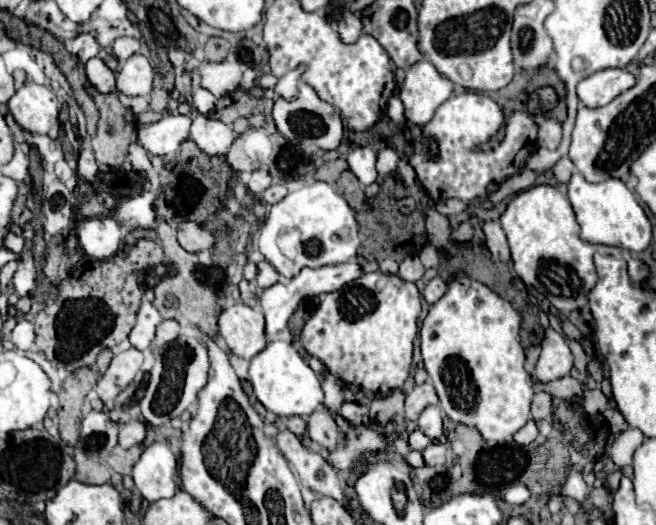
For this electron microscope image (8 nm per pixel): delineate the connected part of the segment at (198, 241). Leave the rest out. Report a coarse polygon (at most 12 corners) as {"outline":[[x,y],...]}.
{"outline":[[182,222],[178,242],[196,254],[212,250],[216,238],[196,222]]}

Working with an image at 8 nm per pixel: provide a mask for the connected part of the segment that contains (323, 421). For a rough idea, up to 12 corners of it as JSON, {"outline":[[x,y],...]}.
{"outline":[[320,408],[308,418],[308,438],[320,450],[336,450],[340,428]]}

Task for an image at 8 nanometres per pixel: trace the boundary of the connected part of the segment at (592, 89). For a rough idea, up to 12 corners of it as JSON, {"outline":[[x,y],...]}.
{"outline":[[606,68],[576,86],[588,108],[610,104],[636,86],[636,72]]}

